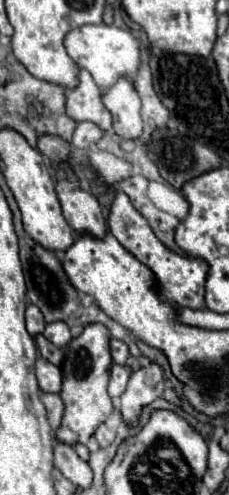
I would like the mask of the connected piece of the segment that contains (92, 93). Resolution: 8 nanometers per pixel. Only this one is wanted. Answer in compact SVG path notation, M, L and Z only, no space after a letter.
M80 70L78 78L78 86L66 90L66 116L76 122L96 122L100 130L108 132L112 128L112 116L100 102L102 90L94 84L92 76L86 70Z

